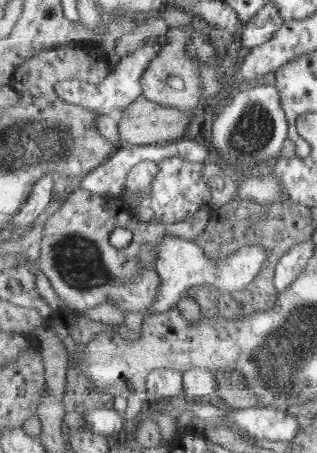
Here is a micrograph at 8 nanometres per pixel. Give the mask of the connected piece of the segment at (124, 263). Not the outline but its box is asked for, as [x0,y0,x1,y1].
[38,188,210,318]

